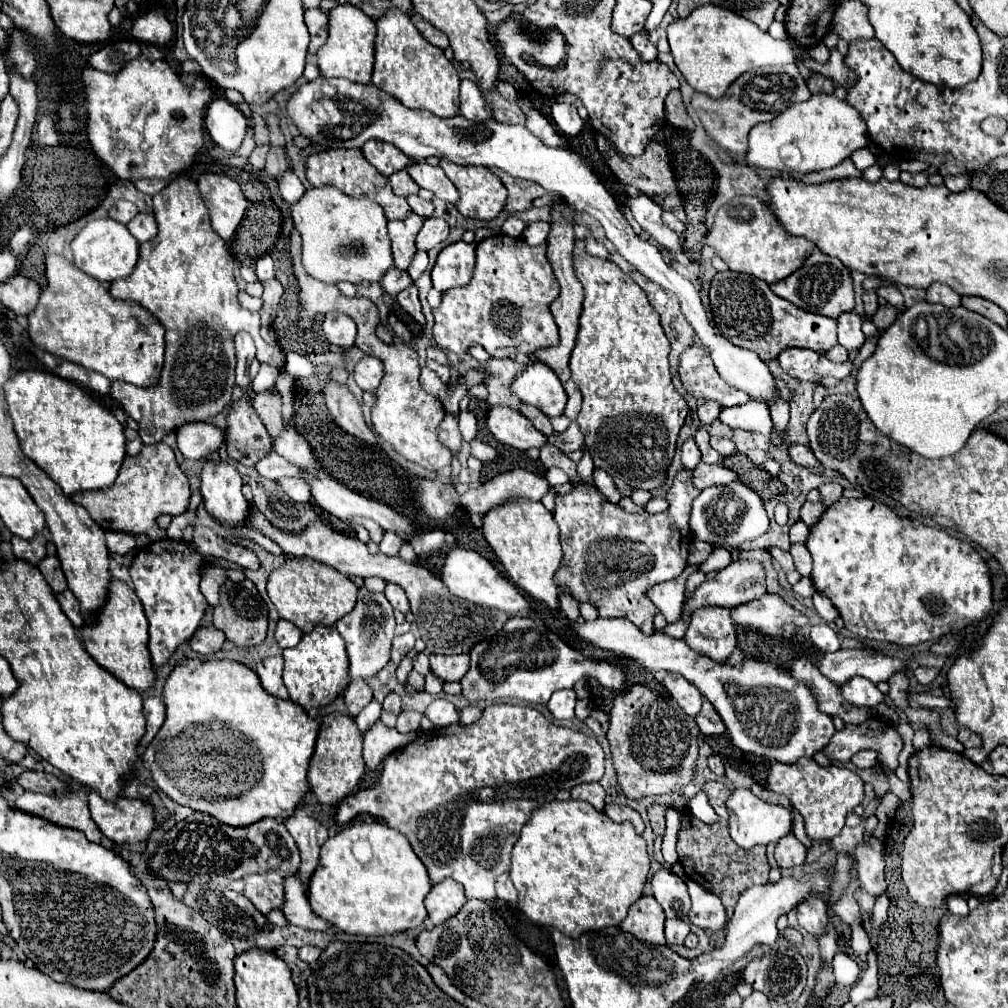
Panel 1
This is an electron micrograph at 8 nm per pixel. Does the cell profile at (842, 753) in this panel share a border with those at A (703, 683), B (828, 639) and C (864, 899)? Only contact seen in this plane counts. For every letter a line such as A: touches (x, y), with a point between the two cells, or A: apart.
A: touches (829, 741)
B: apart
C: apart

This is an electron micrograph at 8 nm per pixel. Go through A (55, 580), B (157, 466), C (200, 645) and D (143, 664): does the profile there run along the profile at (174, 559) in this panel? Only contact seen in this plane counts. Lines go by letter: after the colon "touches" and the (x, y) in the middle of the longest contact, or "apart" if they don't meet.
A: apart
B: touches (157, 539)
C: touches (193, 633)
D: touches (148, 627)

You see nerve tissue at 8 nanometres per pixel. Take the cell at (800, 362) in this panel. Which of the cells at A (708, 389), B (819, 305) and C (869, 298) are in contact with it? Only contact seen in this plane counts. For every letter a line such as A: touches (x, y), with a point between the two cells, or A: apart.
A: apart
B: apart
C: apart

